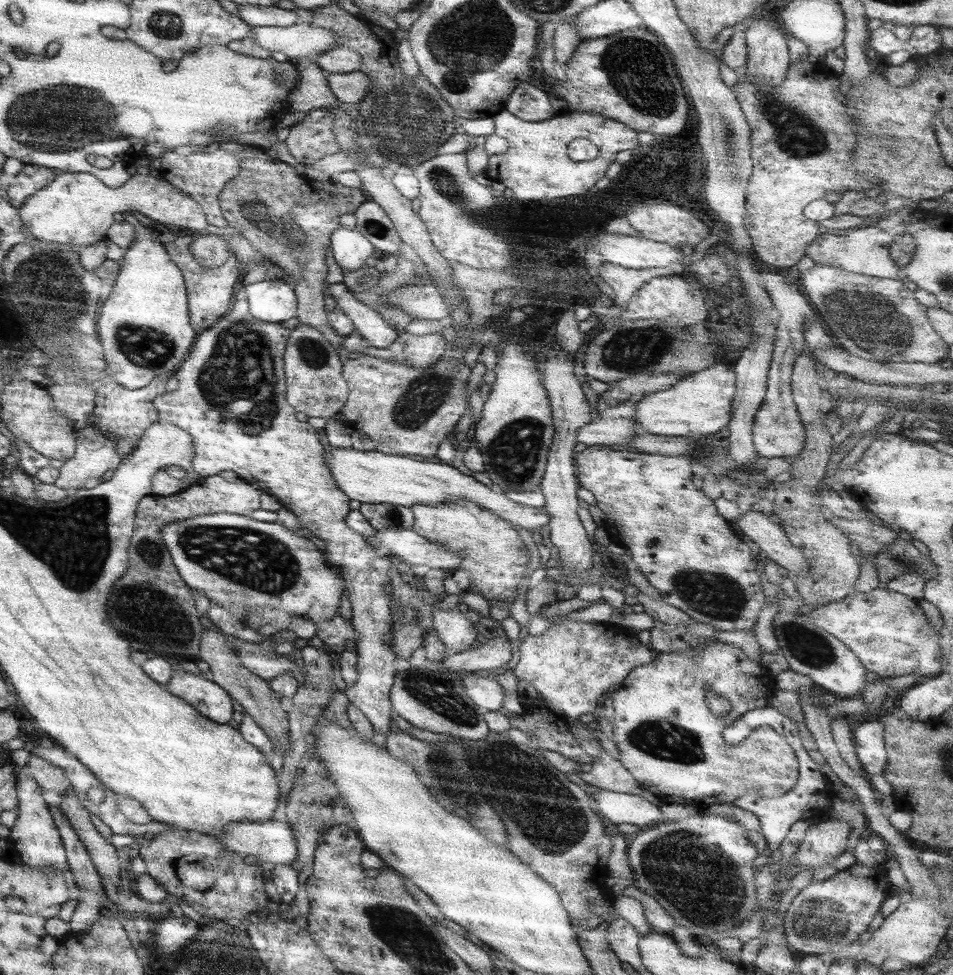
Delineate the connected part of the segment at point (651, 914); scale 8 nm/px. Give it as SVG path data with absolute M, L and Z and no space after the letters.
M634 884L626 885L622 891L624 896L636 898L636 900L641 902L644 916L647 923L654 928L654 933L661 935L672 933L676 922L655 898L652 898L652 896L645 892L639 891Z

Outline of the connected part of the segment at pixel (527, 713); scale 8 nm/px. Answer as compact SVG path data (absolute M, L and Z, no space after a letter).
M541 698L521 701L525 704L525 711L510 717L510 726L518 728L528 737L534 736L538 743L536 749L541 752L543 750L558 752L580 765L594 762L572 735L566 718L554 714Z

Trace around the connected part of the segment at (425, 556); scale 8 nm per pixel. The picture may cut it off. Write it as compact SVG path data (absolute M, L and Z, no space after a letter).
M411 529L376 531L367 542L375 550L386 548L389 557L398 557L408 567L429 566L452 572L459 565L455 552L426 540Z

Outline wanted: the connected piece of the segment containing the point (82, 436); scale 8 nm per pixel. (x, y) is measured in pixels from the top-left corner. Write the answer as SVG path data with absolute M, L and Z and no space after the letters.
M92 425L76 433L74 457L64 462L54 482L56 487L70 492L84 489L90 478L102 479L109 470L115 471L123 460L116 452L111 434L102 434Z

